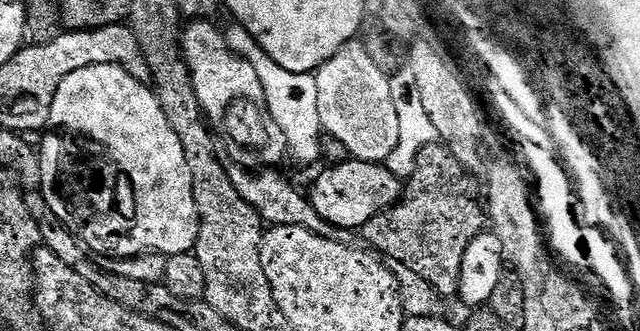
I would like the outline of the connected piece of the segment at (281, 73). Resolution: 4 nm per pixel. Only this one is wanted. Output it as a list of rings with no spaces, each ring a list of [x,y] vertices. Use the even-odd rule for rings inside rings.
[[[236,24],[230,26],[230,30],[227,30],[227,37],[231,52],[247,60],[247,64],[251,64],[255,72],[259,72],[259,84],[263,84],[263,92],[267,96],[267,108],[275,124],[283,128],[283,136],[287,136],[291,158],[302,162],[305,166],[311,165],[315,160],[318,161],[321,158],[323,131],[319,120],[319,88],[316,73],[296,74],[287,72],[287,68],[279,68],[279,64],[275,64],[275,60],[271,60],[271,56],[267,56],[267,52],[259,48],[251,32],[247,32]]]

